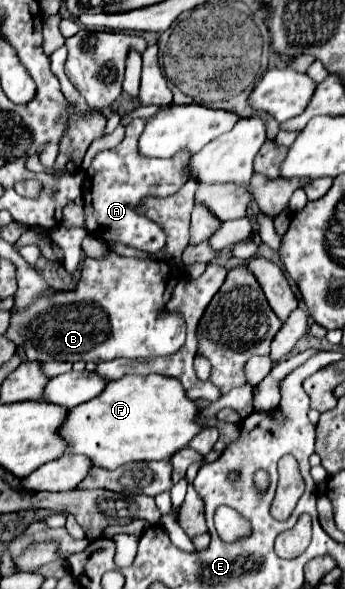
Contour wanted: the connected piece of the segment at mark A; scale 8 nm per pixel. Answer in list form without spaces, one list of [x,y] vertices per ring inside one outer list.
[[[134,119],[126,127],[126,137],[118,147],[94,155],[84,177],[84,219],[86,231],[106,243],[116,241],[132,249],[156,253],[166,245],[166,233],[158,223],[138,213],[138,205],[146,197],[174,195],[174,191],[188,181],[186,175],[182,175],[182,167],[186,167],[190,153],[180,151],[174,159],[146,159],[146,155],[138,155],[138,135],[142,135],[144,125],[144,119]]]

